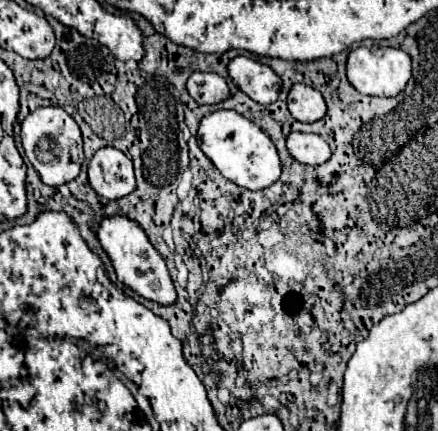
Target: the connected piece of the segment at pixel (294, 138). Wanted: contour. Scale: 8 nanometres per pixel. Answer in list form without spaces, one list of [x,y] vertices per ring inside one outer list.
[[[290,133],[286,139],[290,155],[304,165],[322,165],[330,159],[330,145],[314,133]]]

